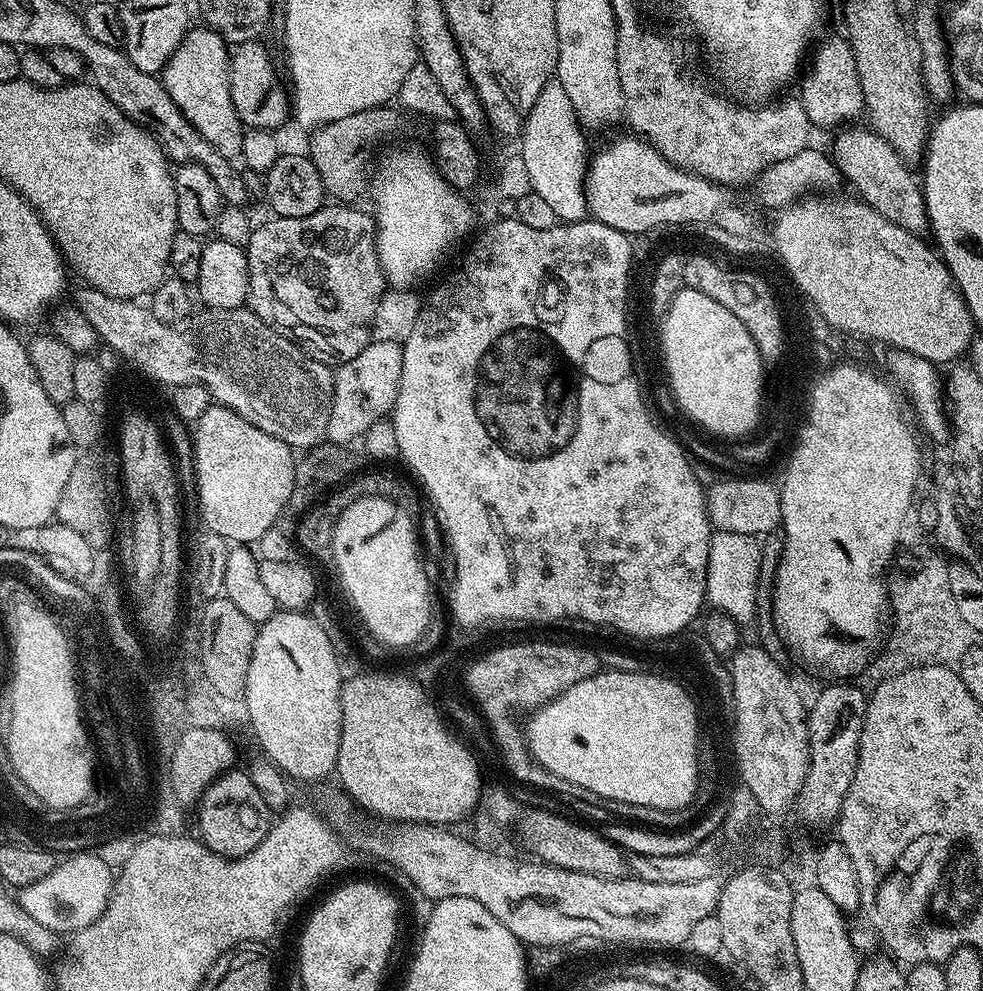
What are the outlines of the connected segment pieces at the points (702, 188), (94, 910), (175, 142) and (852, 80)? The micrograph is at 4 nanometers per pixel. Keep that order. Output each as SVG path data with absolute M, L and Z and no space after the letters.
M627 134L628 136L620 136L613 144L608 144L596 157L591 157L590 163L587 165L587 176L584 179L584 194L585 202L587 204L587 215L591 219L602 222L606 226L610 226L614 230L621 232L624 228L647 228L649 224L655 224L656 221L670 221L670 220L699 220L700 217L708 216L708 213L714 216L719 213L716 204L720 203L720 193L714 188L708 187L708 180L703 180L701 176L695 176L692 172L687 172L684 168L679 168L677 164L672 164L666 157L659 152L657 148L652 147L647 140L635 135Z
M75 859L71 863L57 863L54 870L50 870L33 884L26 884L18 892L20 911L30 914L37 922L42 922L50 930L61 934L72 934L81 928L90 926L104 913L107 904L104 902L108 891L108 872L101 863L91 859Z
M76 32L76 40L72 40L73 52L78 52L84 60L84 65L94 76L92 78L95 87L106 94L122 110L124 116L145 127L158 140L164 155L175 165L198 164L203 166L214 184L218 188L220 197L225 200L229 207L243 207L249 203L249 196L244 186L242 172L235 169L235 164L229 157L218 153L210 142L202 138L193 124L181 113L174 100L170 98L169 92L164 88L163 83L157 75L146 74L138 70L121 47L103 45L91 38L89 32Z
M843 35L828 36L816 48L812 56L812 65L803 73L799 81L801 92L798 99L803 104L808 115L809 125L820 128L832 128L852 122L856 115L864 112L864 95L860 89L858 78L858 66L852 53L852 47L848 45Z

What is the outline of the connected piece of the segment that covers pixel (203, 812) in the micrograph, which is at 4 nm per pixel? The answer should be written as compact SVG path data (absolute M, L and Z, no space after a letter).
M229 770L224 775L216 777L200 795L198 807L194 812L194 824L196 828L197 826L200 827L198 836L204 847L215 852L217 856L226 856L229 858L245 856L254 851L262 842L262 838L266 838L270 827L270 813L266 802L262 802L262 794L258 794L254 782L250 782L247 771L236 771Z

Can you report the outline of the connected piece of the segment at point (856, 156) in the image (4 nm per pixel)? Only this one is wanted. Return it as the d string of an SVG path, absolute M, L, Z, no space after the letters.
M856 126L841 127L832 140L830 155L836 164L836 171L845 181L852 183L851 191L875 212L882 214L882 218L902 226L902 230L910 234L923 237L929 231L928 212L924 209L921 185L908 169L911 167L890 146L890 142L872 131L871 127L852 127Z

